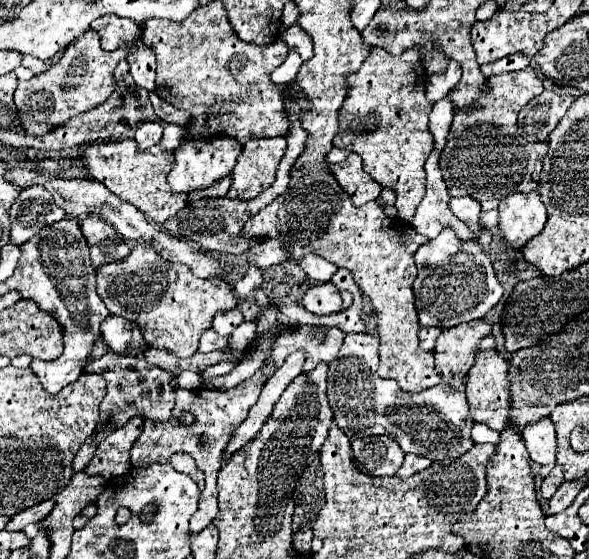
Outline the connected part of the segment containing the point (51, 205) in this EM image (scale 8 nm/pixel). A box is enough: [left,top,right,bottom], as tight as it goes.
[10,187,66,245]

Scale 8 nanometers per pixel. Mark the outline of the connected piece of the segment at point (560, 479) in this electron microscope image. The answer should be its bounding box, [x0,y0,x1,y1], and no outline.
[542,465,564,499]

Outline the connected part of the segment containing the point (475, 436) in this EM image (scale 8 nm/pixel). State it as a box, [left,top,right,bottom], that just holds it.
[470,423,500,445]

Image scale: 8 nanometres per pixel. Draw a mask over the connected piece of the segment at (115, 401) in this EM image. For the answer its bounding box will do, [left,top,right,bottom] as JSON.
[74,353,174,473]

